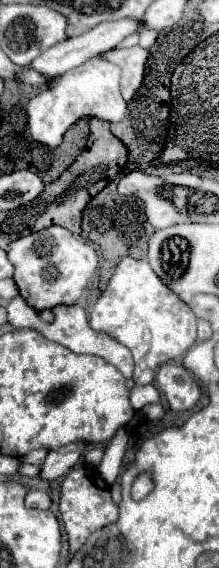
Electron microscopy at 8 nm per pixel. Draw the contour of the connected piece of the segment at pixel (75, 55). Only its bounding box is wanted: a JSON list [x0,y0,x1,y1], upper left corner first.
[32,18,140,78]

